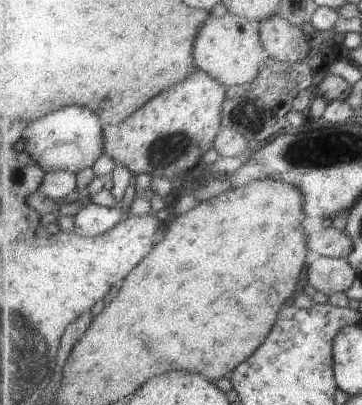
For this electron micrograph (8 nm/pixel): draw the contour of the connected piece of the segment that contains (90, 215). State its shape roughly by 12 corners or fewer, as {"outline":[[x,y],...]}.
{"outline":[[91,202],[74,217],[74,232],[95,237],[123,221],[120,205]]}

